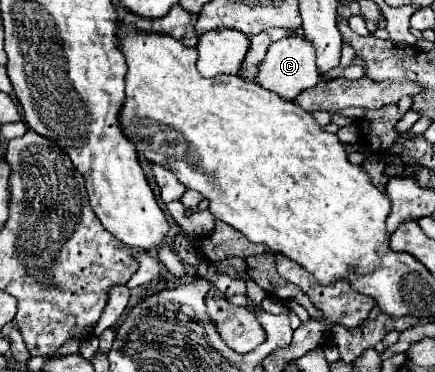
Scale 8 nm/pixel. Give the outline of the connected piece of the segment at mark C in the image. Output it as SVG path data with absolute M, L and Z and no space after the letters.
M291 31L291 37L271 43L271 49L267 51L265 59L259 65L255 83L259 83L263 89L277 93L285 101L295 101L295 97L303 89L311 89L315 83L319 83L319 73L315 65L315 49L301 35L301 31Z

